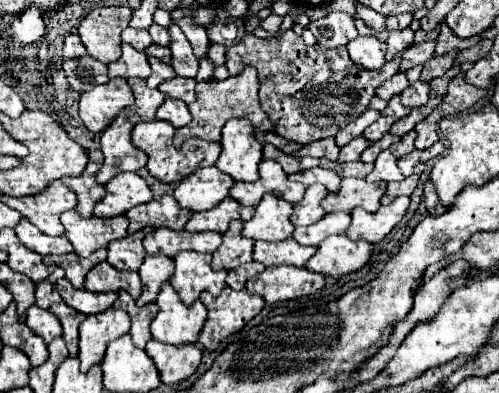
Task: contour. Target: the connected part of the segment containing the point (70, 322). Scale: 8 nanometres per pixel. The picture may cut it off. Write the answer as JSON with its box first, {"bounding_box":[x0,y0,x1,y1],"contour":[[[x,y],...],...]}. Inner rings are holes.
{"bounding_box":[49,303,85,357],"contour":[[[55,303],[49,307],[49,311],[61,321],[63,325],[63,339],[67,343],[67,349],[69,349],[69,355],[71,357],[77,357],[79,353],[79,325],[81,321],[85,319],[83,313],[71,309],[69,305],[65,303]]]}

